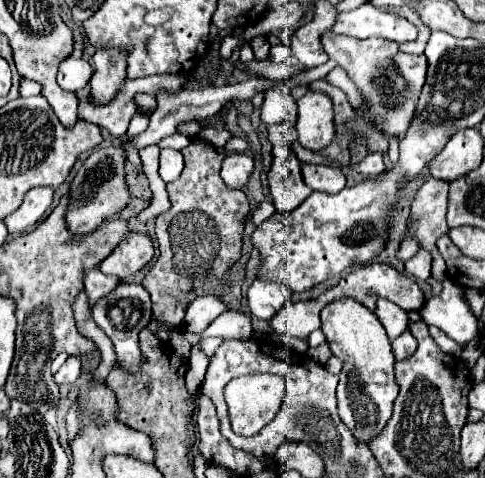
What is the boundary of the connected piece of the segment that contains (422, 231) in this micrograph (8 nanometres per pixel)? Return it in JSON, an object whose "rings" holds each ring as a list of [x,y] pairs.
{"rings":[[[429,178],[417,190],[415,200],[411,204],[409,220],[407,220],[413,226],[411,236],[419,242],[421,248],[429,250],[433,256],[431,278],[435,278],[435,280],[445,278],[445,262],[443,262],[435,242],[441,234],[449,232],[449,226],[445,222],[447,196],[449,196],[449,184]]]}

